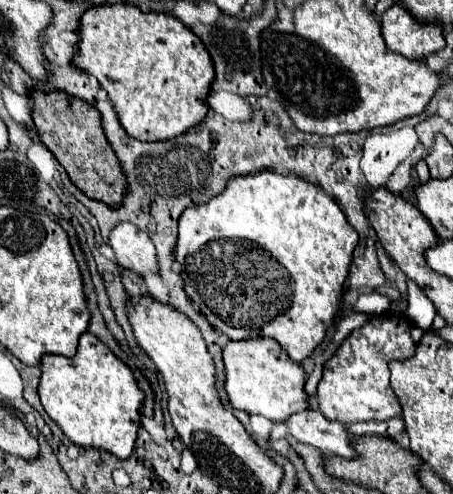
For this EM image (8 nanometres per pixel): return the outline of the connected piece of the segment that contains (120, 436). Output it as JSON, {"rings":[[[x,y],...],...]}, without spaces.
{"rings":[[[84,333],[74,357],[44,355],[38,395],[44,411],[62,433],[80,447],[104,449],[120,459],[130,457],[140,427],[144,393],[138,389],[132,371],[92,333]]]}

